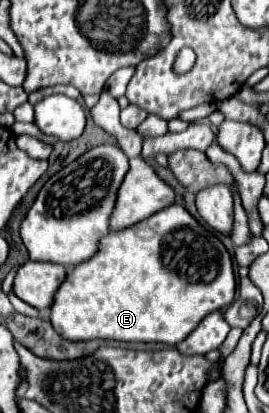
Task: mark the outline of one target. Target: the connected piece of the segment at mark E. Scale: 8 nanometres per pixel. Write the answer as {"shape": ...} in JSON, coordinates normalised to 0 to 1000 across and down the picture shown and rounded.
{"shape":[[[636,494],[487,552],[383,571],[353,620],[249,659],[197,717],[182,775],[212,809],[257,828],[435,823],[658,838],[770,760],[844,746],[866,722],[874,668],[844,600],[673,494]]]}

